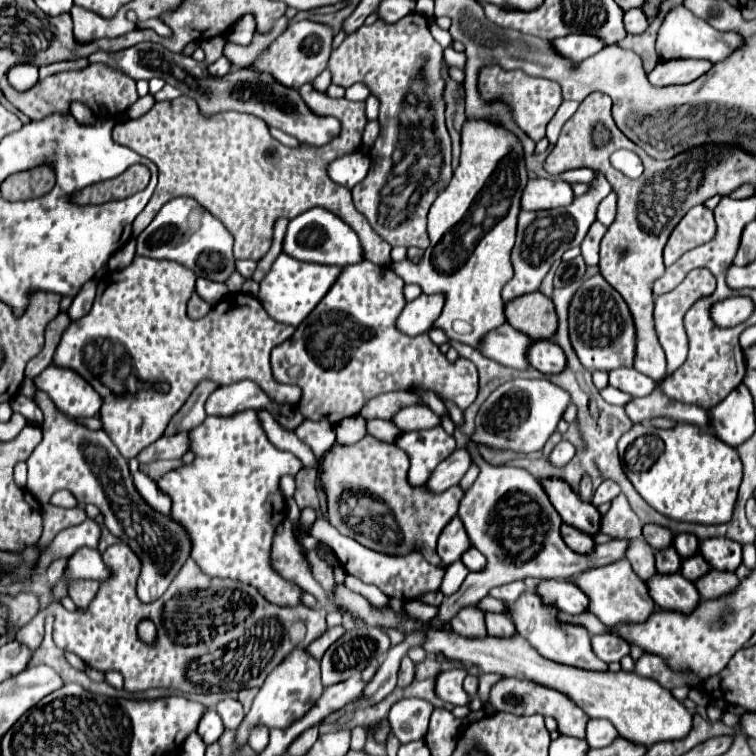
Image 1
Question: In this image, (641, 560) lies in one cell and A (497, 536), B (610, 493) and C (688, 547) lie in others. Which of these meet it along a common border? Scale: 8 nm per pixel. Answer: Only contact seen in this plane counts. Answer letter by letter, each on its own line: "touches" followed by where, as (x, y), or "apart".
A: touches (626, 549)
B: apart
C: apart

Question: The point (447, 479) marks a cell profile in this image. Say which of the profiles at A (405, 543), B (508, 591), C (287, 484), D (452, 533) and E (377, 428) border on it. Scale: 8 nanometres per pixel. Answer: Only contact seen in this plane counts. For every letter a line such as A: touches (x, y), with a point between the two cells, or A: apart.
A: touches (438, 493)
B: apart
C: apart
D: apart
E: apart

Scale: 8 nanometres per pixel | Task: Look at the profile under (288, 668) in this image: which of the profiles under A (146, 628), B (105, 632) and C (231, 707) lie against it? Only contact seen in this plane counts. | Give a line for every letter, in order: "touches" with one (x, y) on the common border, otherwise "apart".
A: apart
B: touches (276, 666)
C: touches (242, 721)

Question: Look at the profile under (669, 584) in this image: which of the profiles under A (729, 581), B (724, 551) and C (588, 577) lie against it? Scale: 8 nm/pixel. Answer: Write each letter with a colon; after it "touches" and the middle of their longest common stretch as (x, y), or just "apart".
A: touches (696, 589)
B: apart
C: touches (650, 595)

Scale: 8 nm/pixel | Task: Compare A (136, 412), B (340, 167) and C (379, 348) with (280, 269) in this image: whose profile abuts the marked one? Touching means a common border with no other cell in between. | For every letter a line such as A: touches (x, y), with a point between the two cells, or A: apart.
A: touches (260, 303)
B: apart
C: touches (322, 298)

